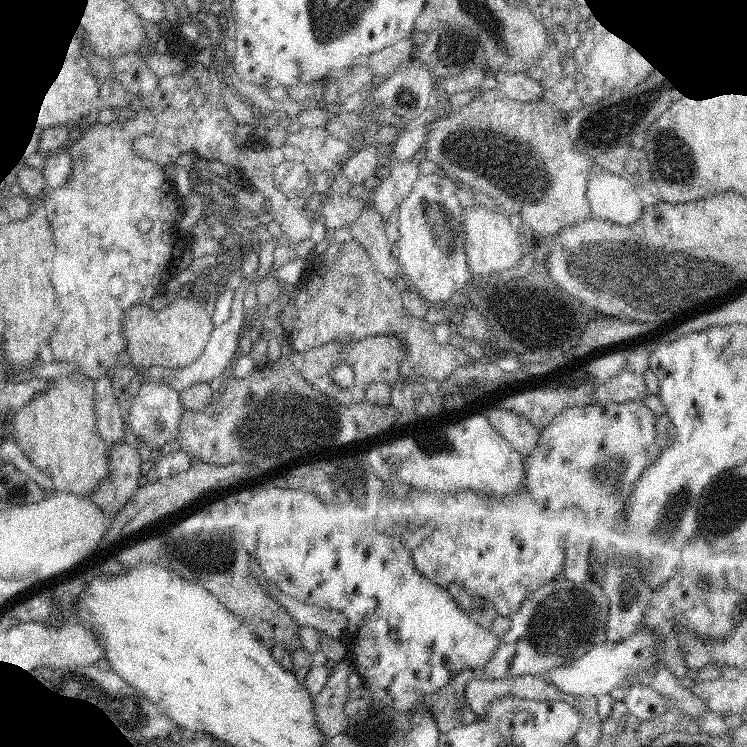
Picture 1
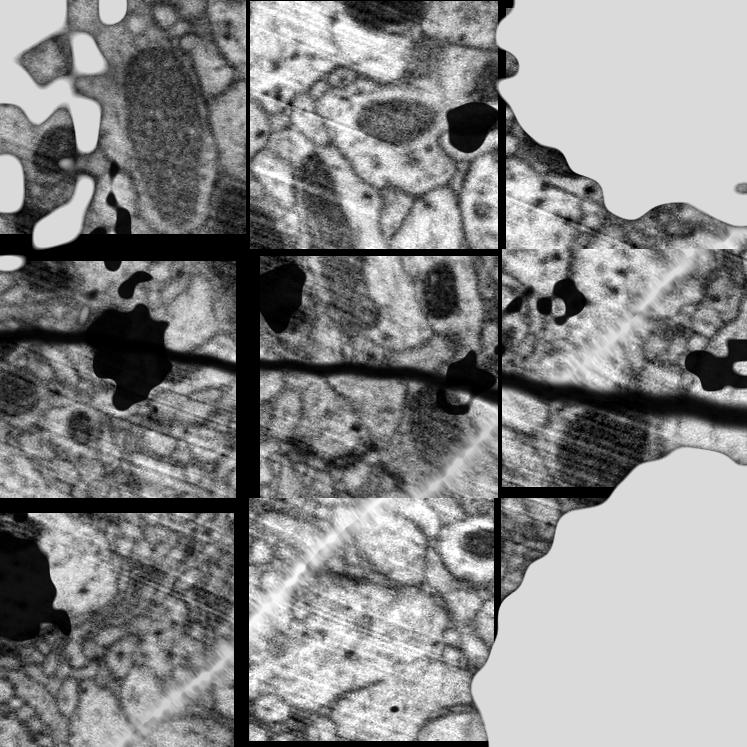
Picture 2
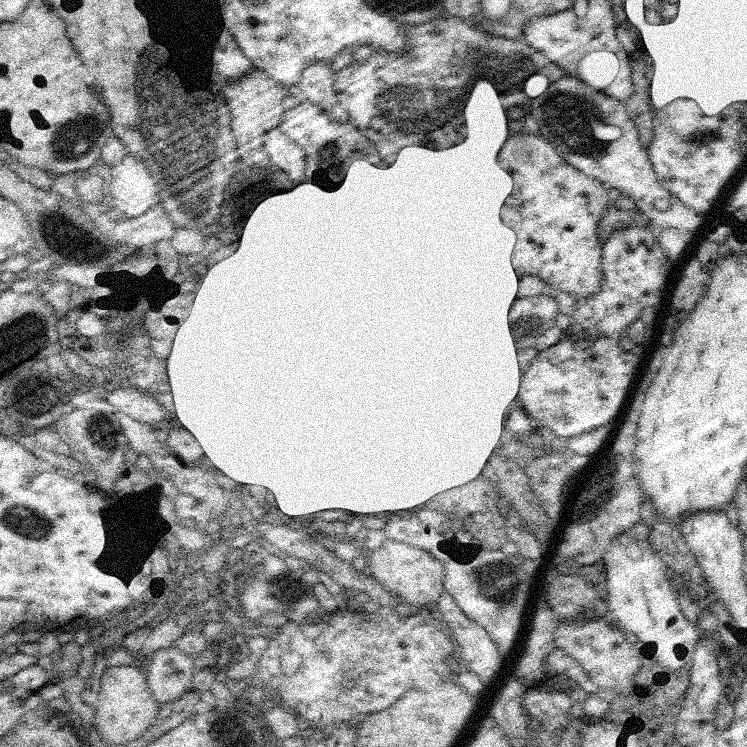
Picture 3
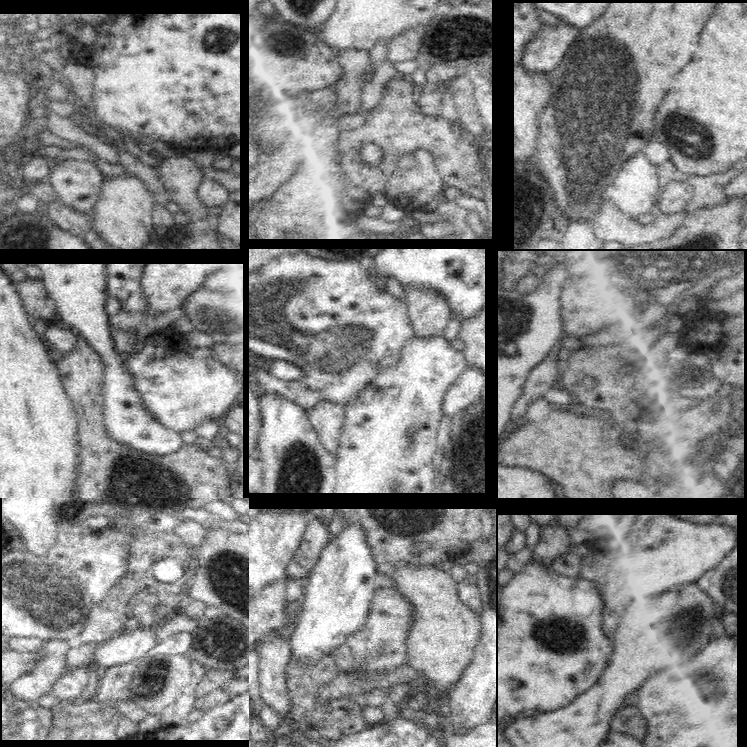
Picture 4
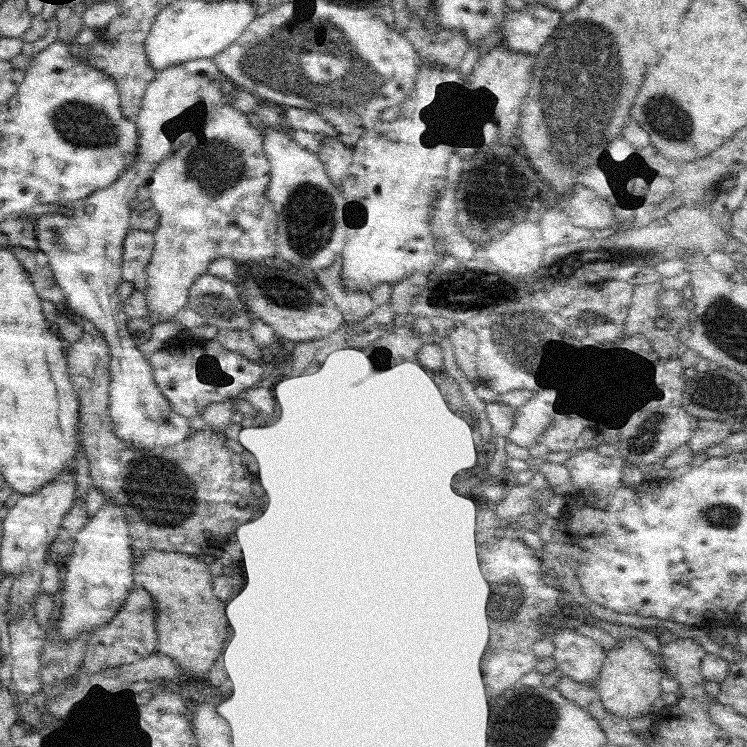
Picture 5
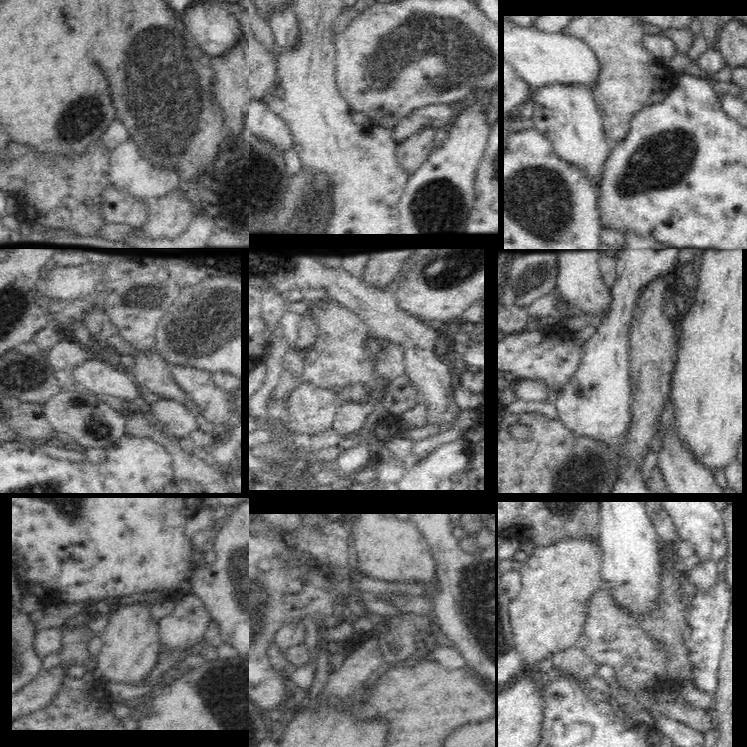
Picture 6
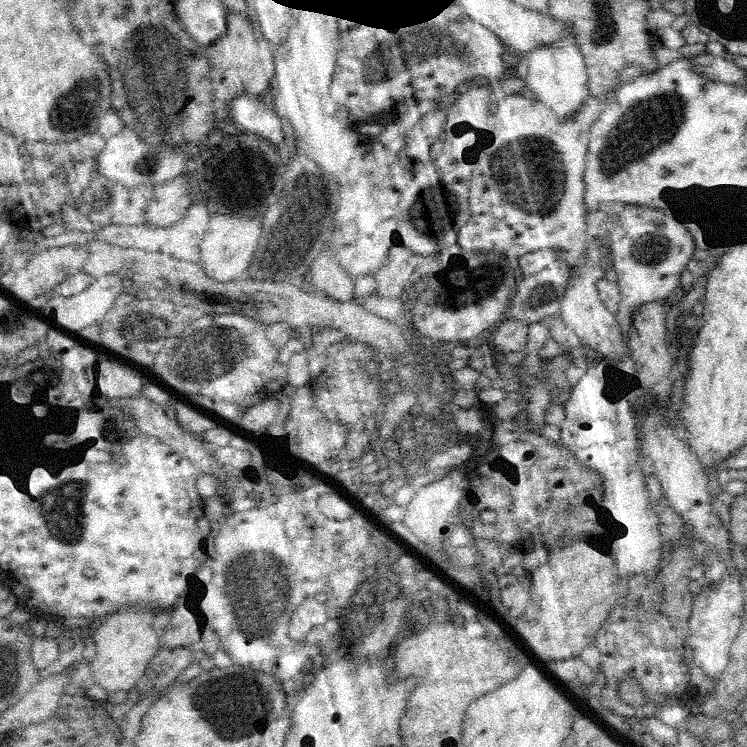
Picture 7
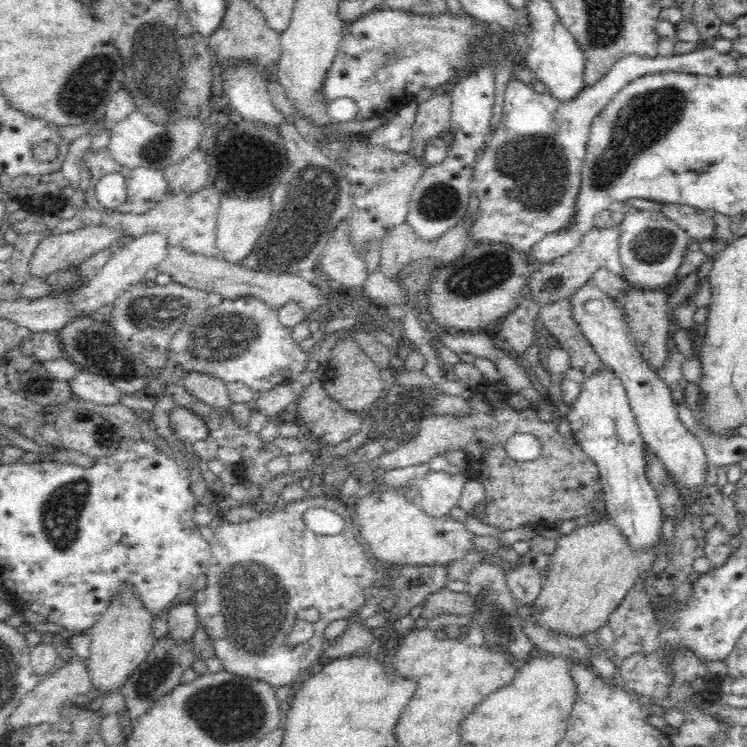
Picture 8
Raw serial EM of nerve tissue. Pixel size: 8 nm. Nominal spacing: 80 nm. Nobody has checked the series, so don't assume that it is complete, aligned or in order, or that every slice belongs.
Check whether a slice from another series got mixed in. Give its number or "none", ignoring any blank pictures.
none

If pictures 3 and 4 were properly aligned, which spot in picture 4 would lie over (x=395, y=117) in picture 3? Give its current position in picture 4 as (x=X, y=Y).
(x=352, y=361)

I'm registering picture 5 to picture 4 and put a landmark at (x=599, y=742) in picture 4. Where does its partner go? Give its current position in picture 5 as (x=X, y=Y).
(x=114, y=233)

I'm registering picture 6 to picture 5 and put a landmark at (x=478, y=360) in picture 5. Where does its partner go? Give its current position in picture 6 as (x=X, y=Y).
(x=254, y=338)

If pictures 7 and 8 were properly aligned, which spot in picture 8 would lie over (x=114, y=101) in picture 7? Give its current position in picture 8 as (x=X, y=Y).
(x=121, y=91)

